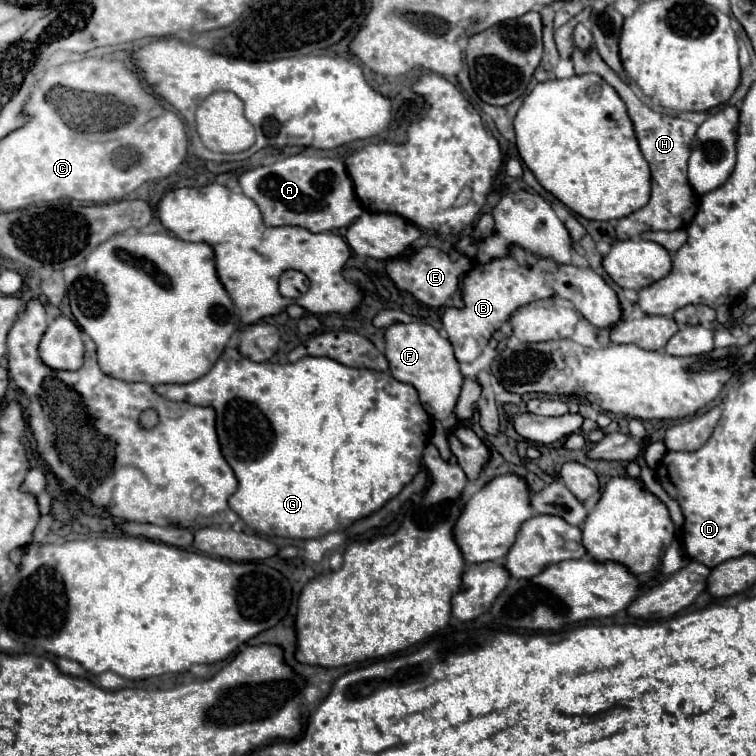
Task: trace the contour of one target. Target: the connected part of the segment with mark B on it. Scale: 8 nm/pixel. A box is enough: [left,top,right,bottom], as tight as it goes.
[443,256,623,362]

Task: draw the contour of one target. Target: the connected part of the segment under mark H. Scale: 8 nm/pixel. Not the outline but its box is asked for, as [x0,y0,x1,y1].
[573,50,699,240]

